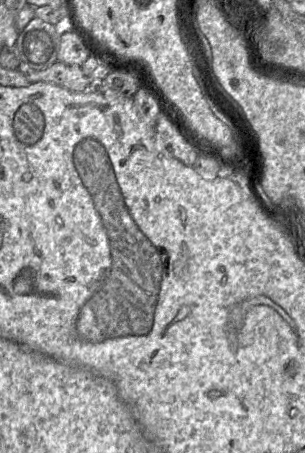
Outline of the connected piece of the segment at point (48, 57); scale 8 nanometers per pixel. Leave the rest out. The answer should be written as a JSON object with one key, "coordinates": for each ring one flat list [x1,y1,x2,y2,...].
{"coordinates":[[34,17,18,35,19,70,44,70,57,61,60,34,55,25]]}

